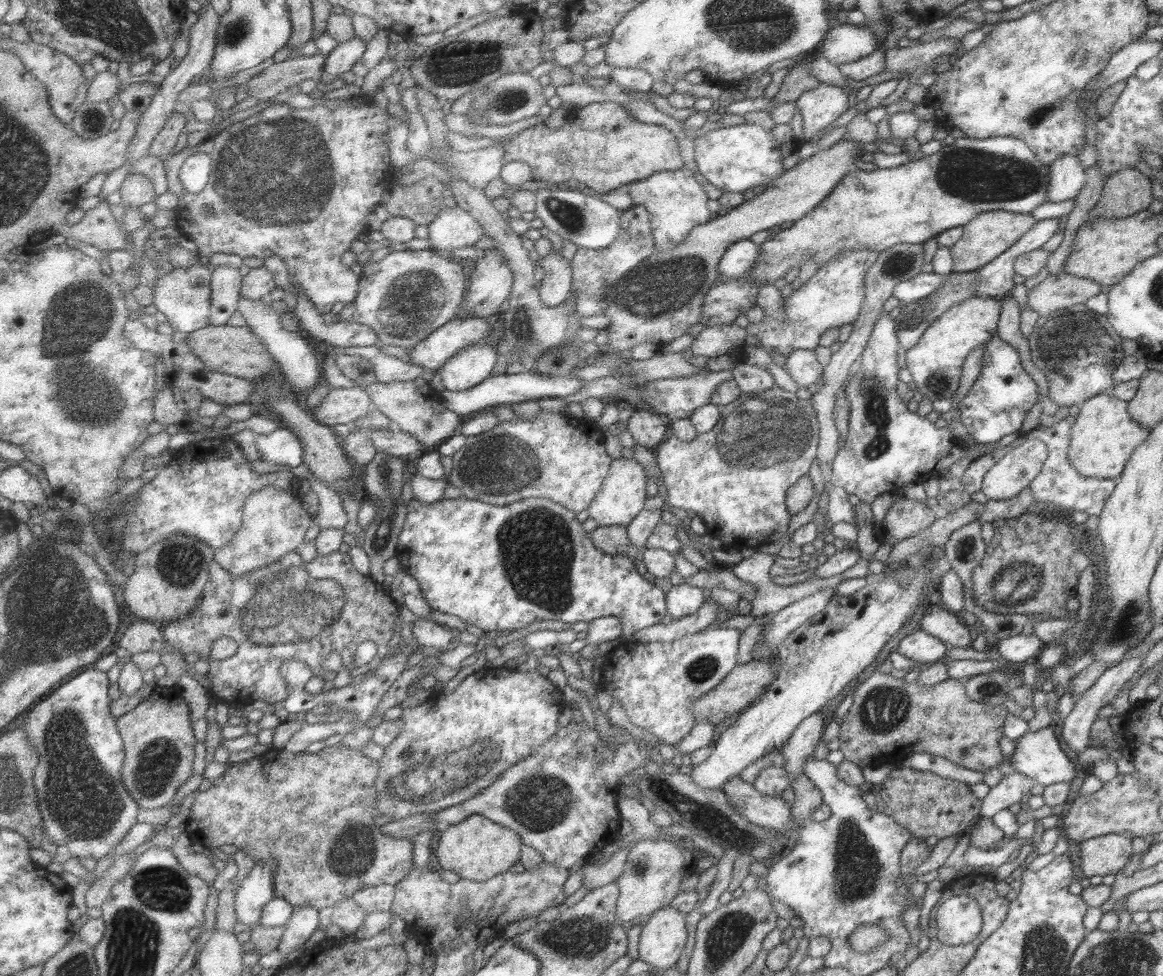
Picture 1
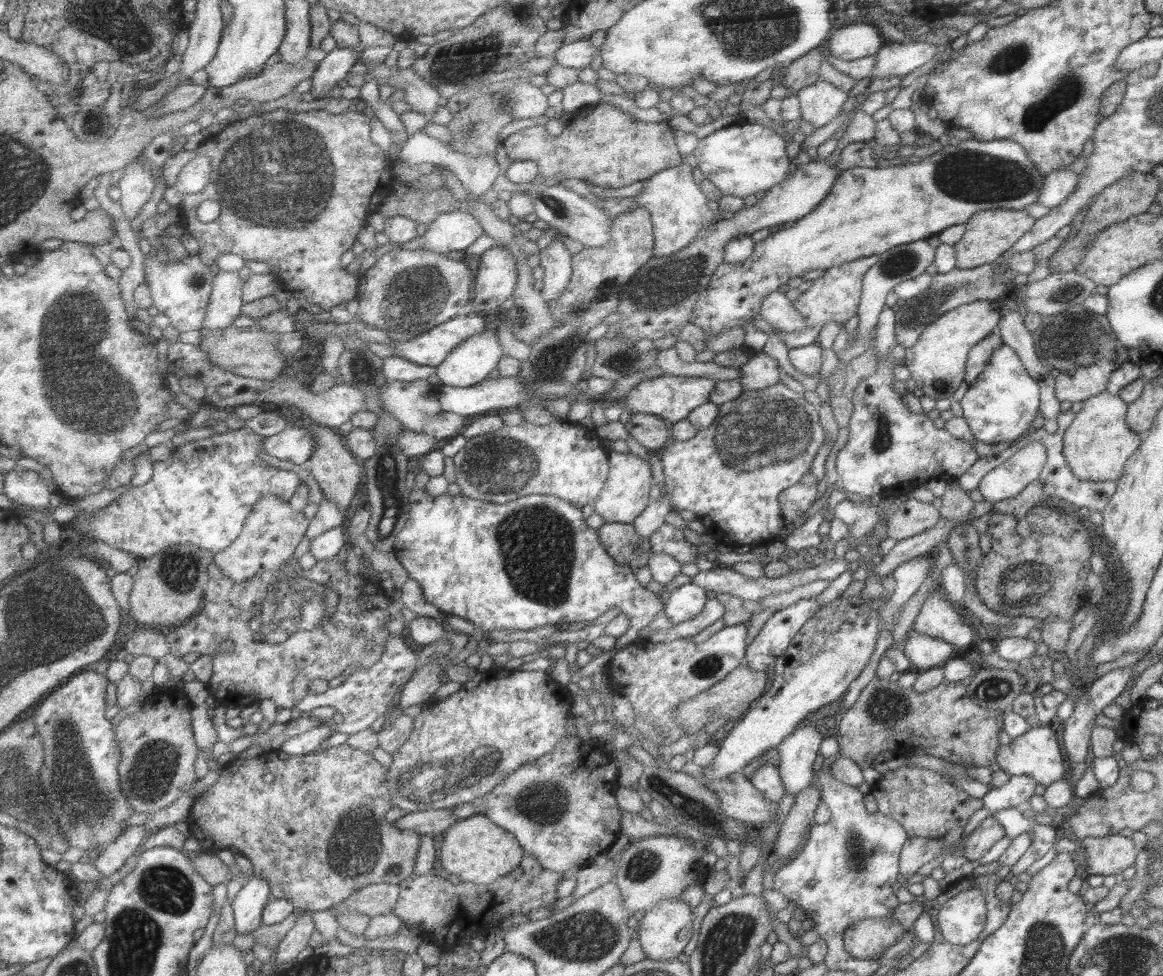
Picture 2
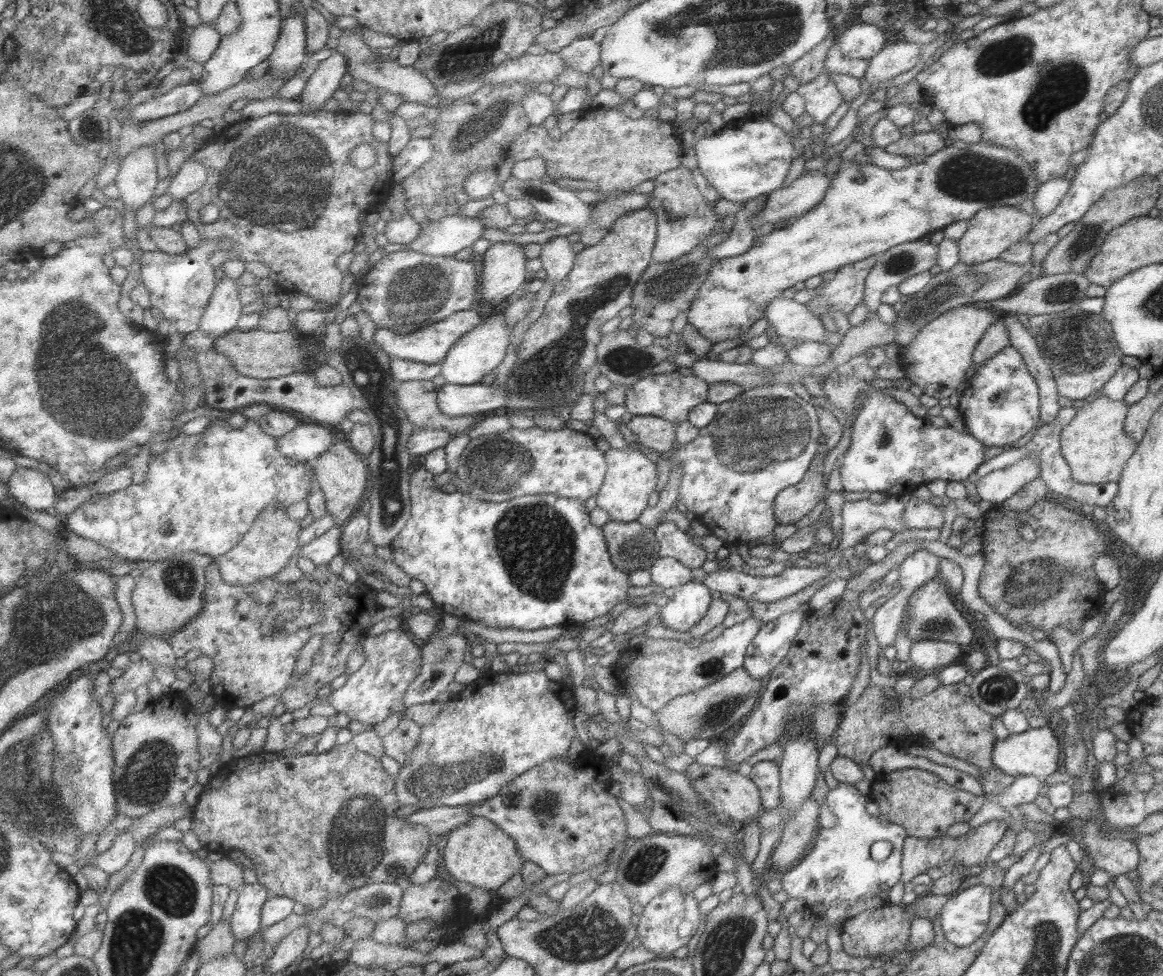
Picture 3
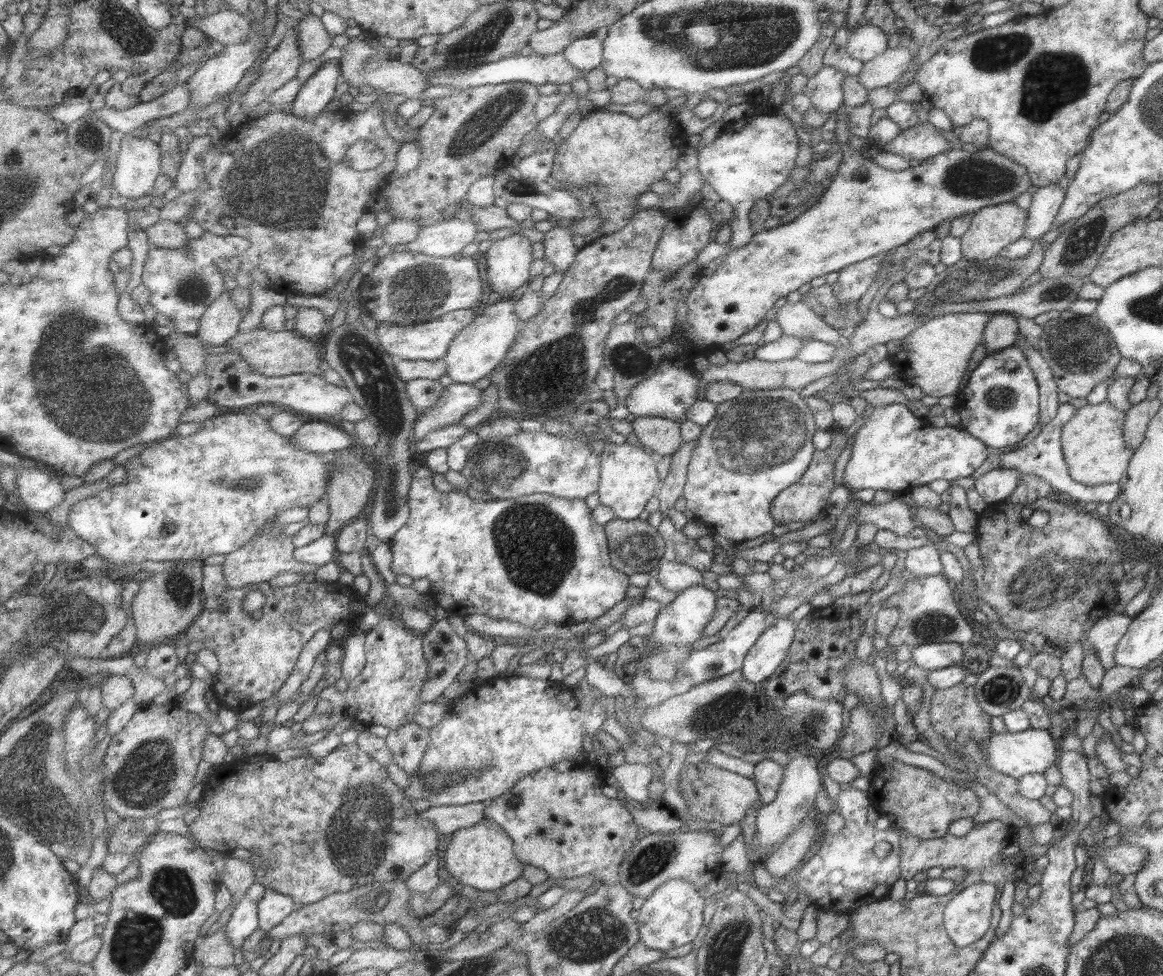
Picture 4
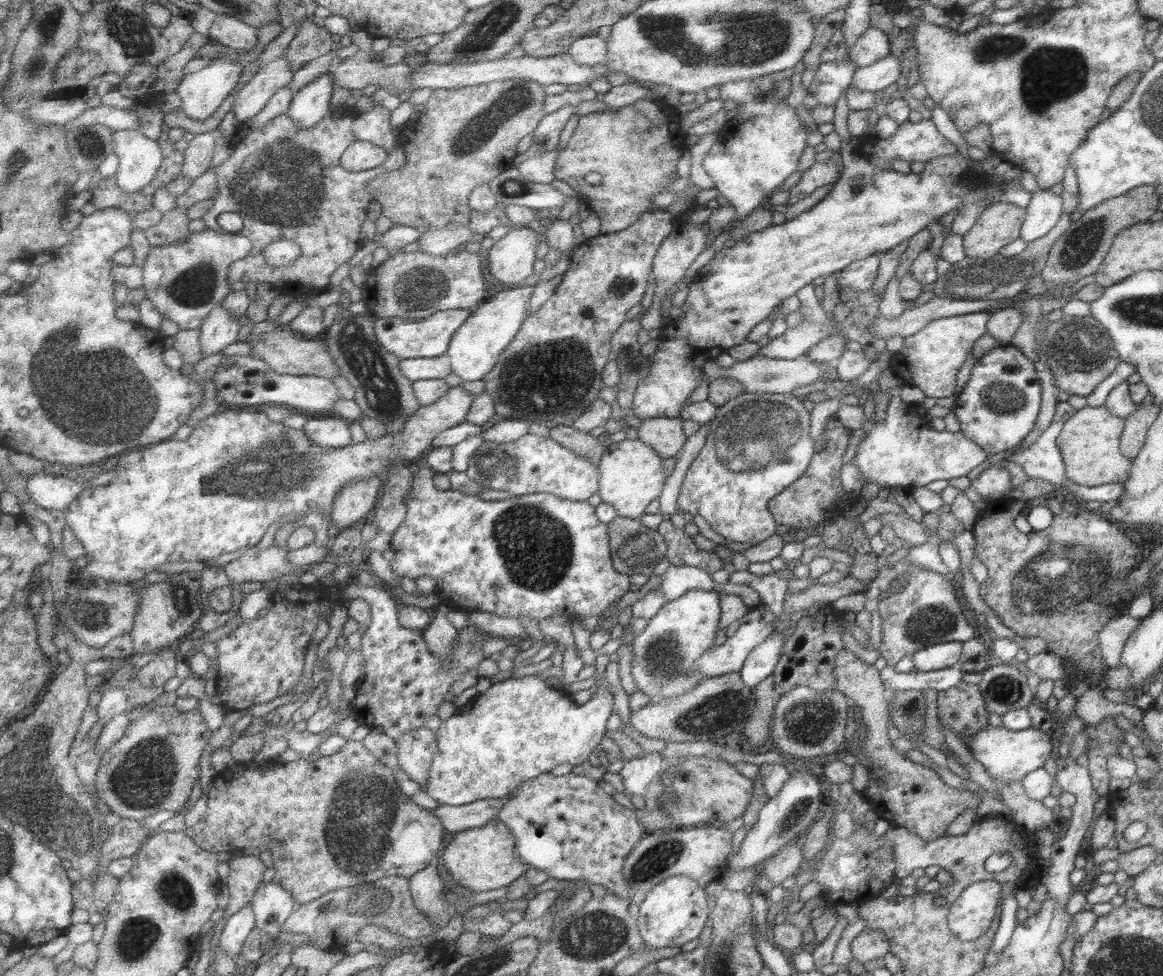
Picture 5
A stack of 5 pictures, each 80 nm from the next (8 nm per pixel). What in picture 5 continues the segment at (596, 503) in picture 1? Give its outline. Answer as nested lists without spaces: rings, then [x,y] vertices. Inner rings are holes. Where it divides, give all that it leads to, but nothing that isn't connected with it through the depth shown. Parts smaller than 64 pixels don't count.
[[[638,439],[612,443],[601,455],[597,466],[600,500],[611,504],[619,516],[639,520],[647,504],[659,498],[665,484],[661,461],[655,451]]]

